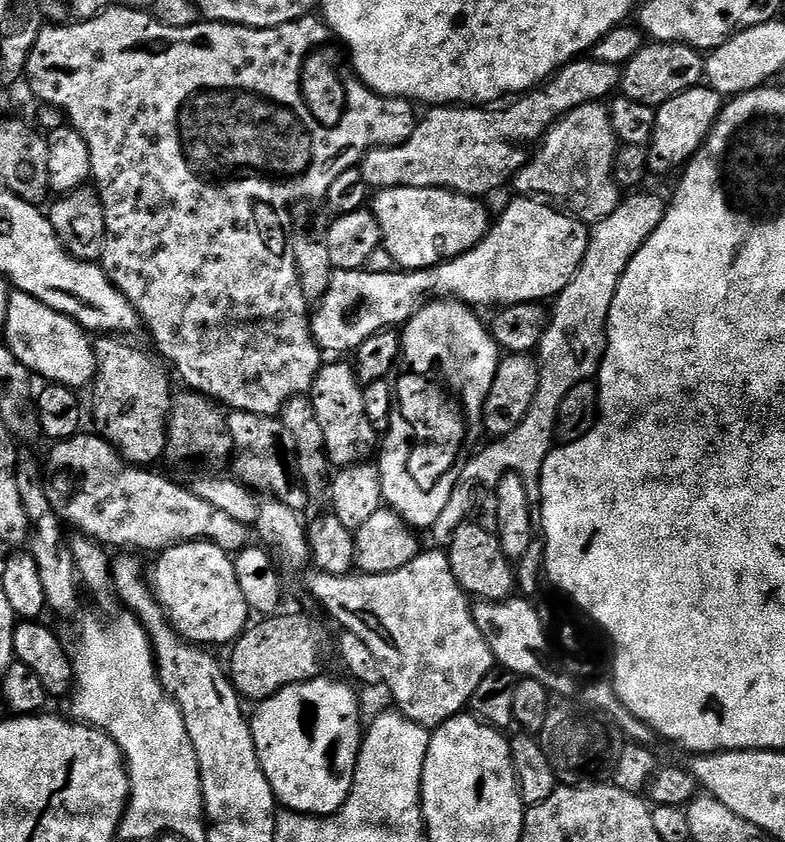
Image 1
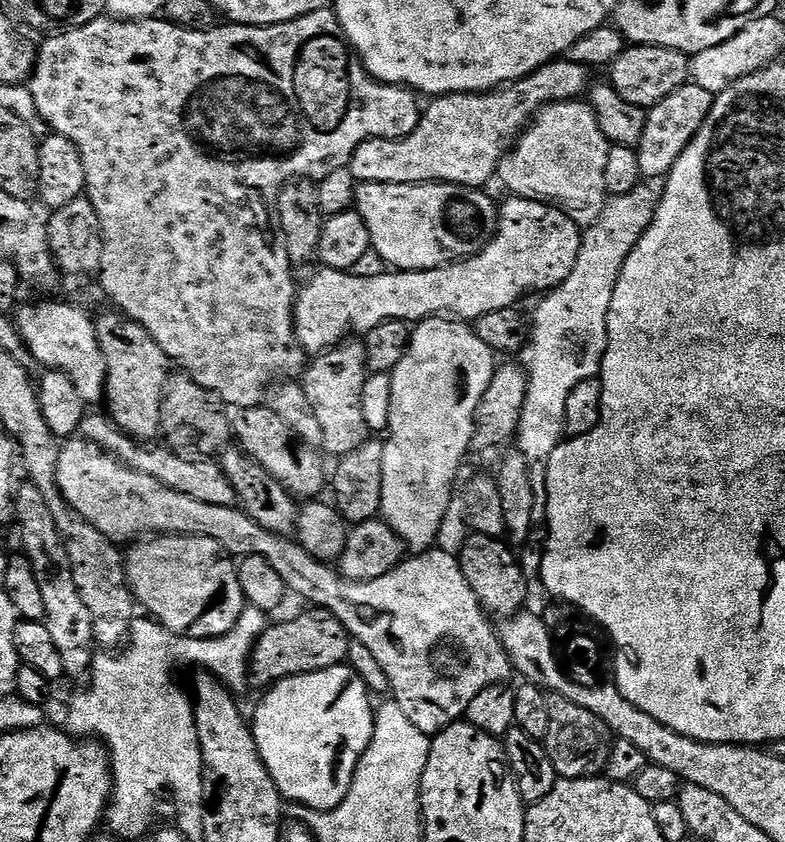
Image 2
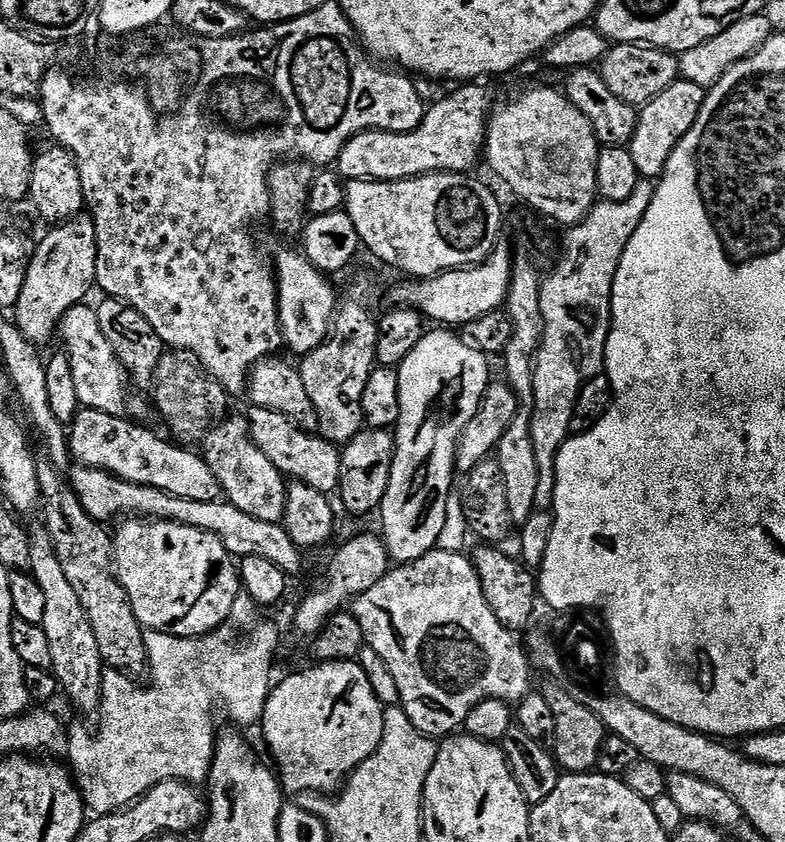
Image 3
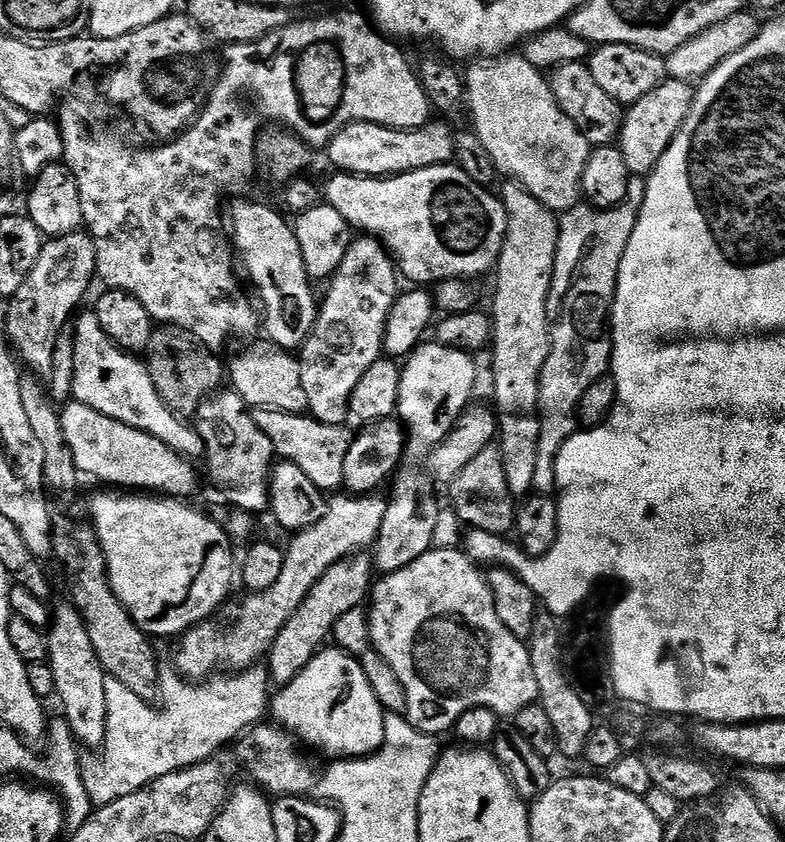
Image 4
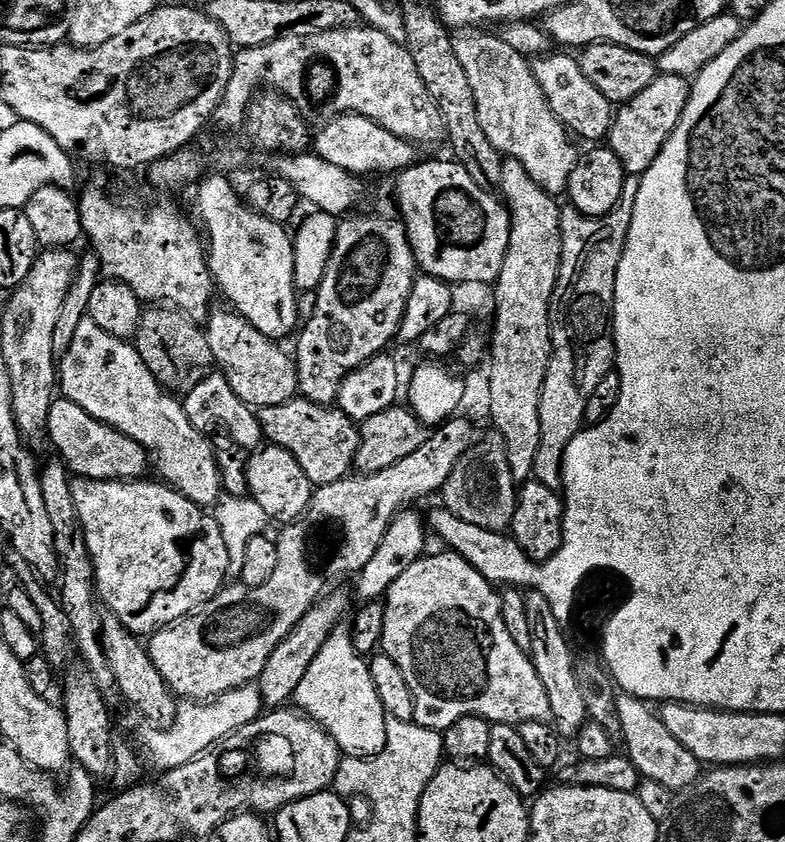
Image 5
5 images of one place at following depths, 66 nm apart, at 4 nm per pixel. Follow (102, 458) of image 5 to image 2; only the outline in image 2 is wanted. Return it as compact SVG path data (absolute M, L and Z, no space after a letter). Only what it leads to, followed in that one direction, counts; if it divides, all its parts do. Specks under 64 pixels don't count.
M107 414L85 415L78 436L100 448L108 456L113 456L130 470L138 474L150 474L150 478L158 478L158 482L170 486L170 490L178 490L178 494L190 494L190 498L198 498L198 502L210 502L210 506L233 507L237 503L234 490L215 459L187 460L174 454L166 446L152 448L156 446L128 436Z

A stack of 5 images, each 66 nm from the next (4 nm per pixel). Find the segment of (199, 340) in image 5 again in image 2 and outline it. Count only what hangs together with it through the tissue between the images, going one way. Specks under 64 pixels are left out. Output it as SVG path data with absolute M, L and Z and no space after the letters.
M186 374L169 375L164 386L160 431L163 443L174 454L187 460L206 460L215 457L229 443L228 435L233 435L234 424L228 421L230 409L227 404L210 390L198 386L194 378Z

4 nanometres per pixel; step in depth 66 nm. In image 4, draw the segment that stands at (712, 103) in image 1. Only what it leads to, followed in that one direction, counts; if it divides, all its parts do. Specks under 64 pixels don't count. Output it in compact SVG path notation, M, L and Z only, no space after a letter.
M669 78L656 90L650 90L650 94L646 94L644 98L638 98L638 102L634 102L625 111L618 147L622 158L626 158L626 166L632 176L651 176L662 154L666 154L670 142L674 142L678 130L686 122L693 95L694 88L689 81Z

